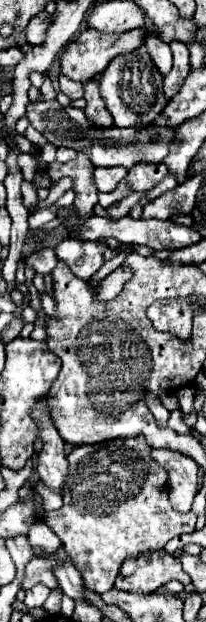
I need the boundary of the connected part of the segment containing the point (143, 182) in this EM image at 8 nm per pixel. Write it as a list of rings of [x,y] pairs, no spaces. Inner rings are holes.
[[[140,162],[128,170],[126,180],[132,184],[134,190],[144,192],[144,190],[152,190],[154,186],[158,186],[166,174],[168,174],[168,168],[164,162],[158,162],[158,164]]]

